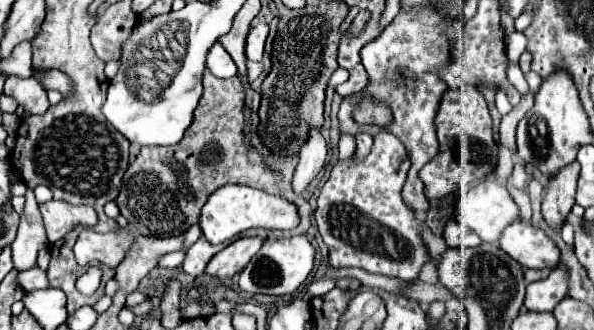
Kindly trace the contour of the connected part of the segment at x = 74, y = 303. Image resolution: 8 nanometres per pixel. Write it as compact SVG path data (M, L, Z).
M72 230L64 236L64 244L60 246L58 250L58 256L50 262L48 266L48 280L50 280L50 286L52 288L60 288L66 292L68 296L68 312L76 312L76 308L82 308L82 306L94 306L94 304L105 294L104 288L108 280L114 278L116 268L110 268L107 266L102 267L103 275L101 278L100 287L96 296L92 298L86 298L82 296L78 290L76 290L76 278L84 274L84 268L74 260L74 254L72 254L72 246L78 238L78 230Z

